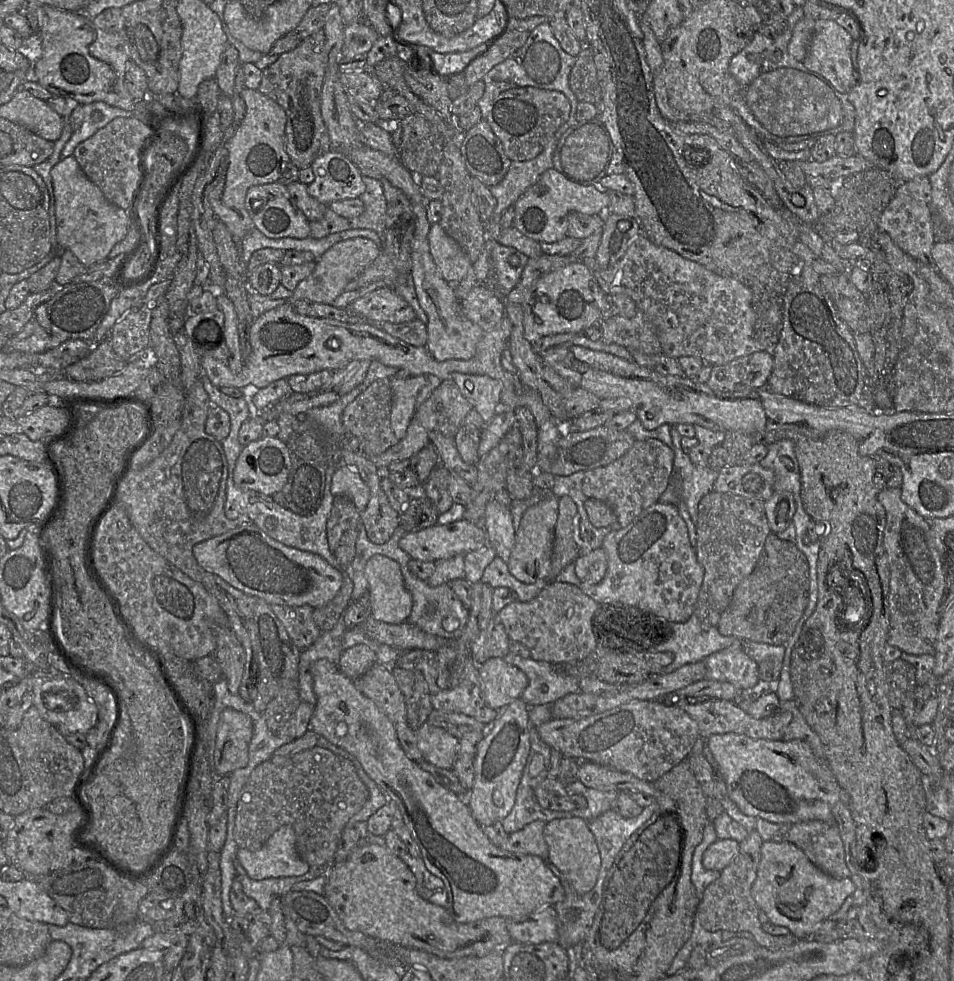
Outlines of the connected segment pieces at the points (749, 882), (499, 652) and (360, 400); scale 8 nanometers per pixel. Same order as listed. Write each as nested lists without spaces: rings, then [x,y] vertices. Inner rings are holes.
[[[739,851],[732,861],[720,872],[719,878],[709,884],[696,910],[696,917],[702,927],[710,932],[716,931],[748,931],[753,935],[754,941],[762,947],[777,950],[793,944],[797,938],[792,934],[774,936],[764,932],[759,921],[759,907],[751,894],[751,888],[756,879],[756,871],[752,864]]]
[[[496,613],[487,628],[473,643],[471,657],[477,665],[481,665],[493,657],[504,658],[510,652],[510,642]]]
[[[390,378],[374,381],[366,390],[360,393],[354,401],[346,406],[342,413],[345,431],[357,437],[363,444],[363,455],[373,457],[396,445],[396,438],[390,424],[392,409],[392,390]]]

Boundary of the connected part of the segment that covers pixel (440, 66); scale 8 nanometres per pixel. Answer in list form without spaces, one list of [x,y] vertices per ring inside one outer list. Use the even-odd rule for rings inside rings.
[[[411,43],[411,49],[415,50],[420,56],[418,62],[420,66],[418,67],[431,70],[443,78],[463,73],[468,64],[478,55],[484,53],[489,46],[489,43],[483,43],[465,52],[438,53],[426,46]]]

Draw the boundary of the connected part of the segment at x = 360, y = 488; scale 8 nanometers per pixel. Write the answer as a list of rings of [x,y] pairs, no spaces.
[[[341,464],[332,477],[331,492],[333,496],[348,497],[362,513],[370,499],[370,489],[362,480],[360,474],[346,464]]]

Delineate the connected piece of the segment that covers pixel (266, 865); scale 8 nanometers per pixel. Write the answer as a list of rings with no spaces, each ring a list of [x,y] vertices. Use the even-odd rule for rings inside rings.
[[[289,825],[281,826],[259,850],[239,848],[236,860],[246,875],[256,881],[302,876],[311,869],[311,866],[299,856],[296,835]]]

